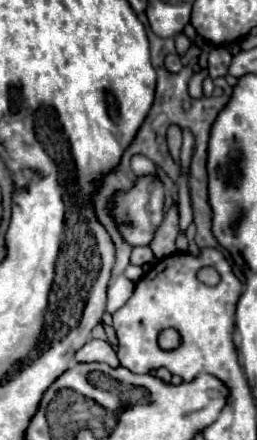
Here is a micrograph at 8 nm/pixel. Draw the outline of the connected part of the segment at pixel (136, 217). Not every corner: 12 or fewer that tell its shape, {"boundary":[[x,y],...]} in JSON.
{"boundary":[[138,178],[114,196],[114,218],[132,246],[148,246],[164,214],[164,184]]}

